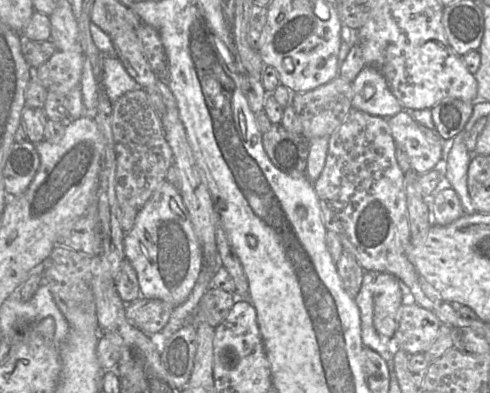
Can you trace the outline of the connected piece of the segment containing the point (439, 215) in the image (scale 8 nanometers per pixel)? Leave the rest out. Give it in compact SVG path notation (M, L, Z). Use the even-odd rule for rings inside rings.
M443 185L429 199L429 209L432 224L440 226L449 225L464 214L459 196L448 185Z

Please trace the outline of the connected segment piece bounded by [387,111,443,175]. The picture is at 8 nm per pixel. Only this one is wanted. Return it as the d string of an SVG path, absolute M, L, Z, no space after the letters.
M405 111L387 119L396 147L403 149L417 174L424 174L439 168L443 160L443 147L430 143L420 125Z

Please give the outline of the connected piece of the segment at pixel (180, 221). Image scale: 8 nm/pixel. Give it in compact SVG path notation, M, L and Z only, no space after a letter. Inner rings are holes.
M164 180L136 216L134 226L124 236L125 258L137 273L140 296L159 299L173 307L183 303L193 290L204 265L204 255L191 218L179 190Z

